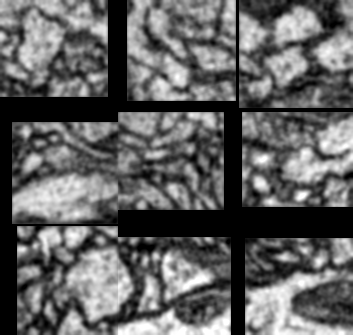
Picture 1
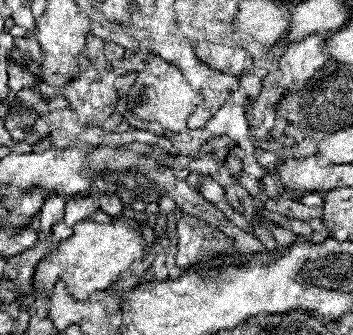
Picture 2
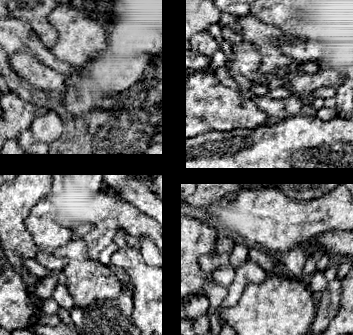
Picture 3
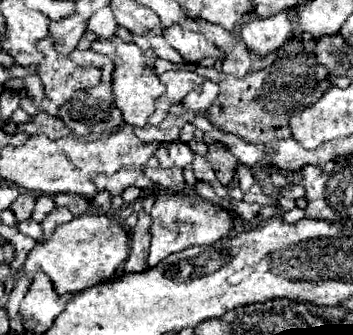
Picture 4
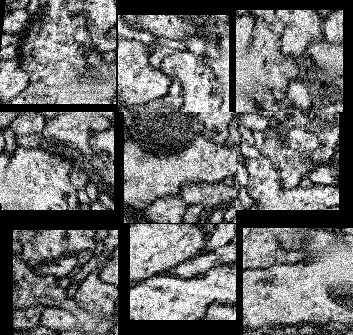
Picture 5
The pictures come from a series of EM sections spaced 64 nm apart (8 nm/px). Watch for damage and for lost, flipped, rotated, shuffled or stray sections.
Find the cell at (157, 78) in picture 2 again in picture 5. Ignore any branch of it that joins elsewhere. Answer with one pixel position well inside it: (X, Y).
(201, 111)

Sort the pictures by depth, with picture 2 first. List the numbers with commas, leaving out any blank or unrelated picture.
2, 1, 4, 3, 5

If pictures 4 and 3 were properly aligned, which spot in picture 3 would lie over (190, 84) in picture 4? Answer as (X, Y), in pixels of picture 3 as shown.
(31, 117)

